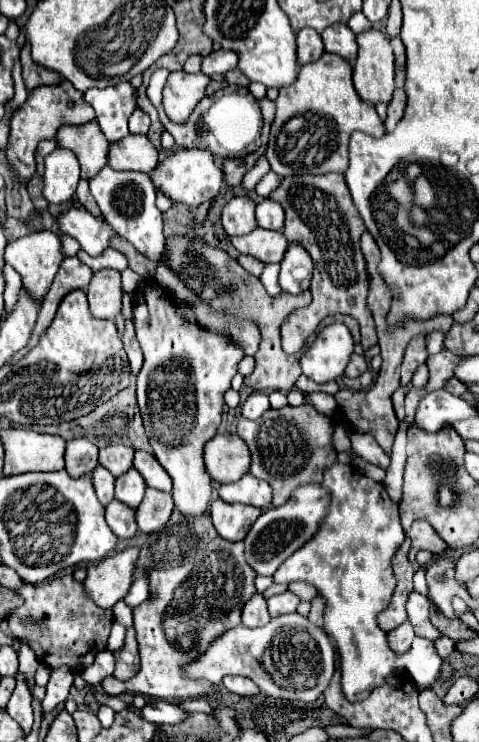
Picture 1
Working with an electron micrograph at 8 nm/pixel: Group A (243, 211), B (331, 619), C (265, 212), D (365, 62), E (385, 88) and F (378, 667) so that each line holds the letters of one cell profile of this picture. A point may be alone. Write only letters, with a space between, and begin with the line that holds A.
A
B F
C
D E

